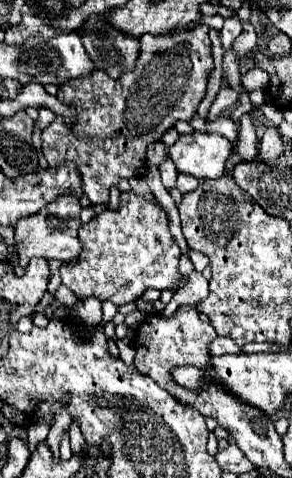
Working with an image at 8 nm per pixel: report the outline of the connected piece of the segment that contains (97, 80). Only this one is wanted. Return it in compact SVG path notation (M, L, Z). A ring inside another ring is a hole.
M199 25L193 31L185 33L167 33L167 35L143 35L141 39L139 61L135 61L135 69L131 73L123 73L119 79L107 77L103 71L95 71L87 77L73 79L61 85L57 97L73 105L77 109L77 123L73 129L67 129L63 119L55 119L43 131L43 155L49 167L57 167L59 161L73 161L81 171L83 191L93 205L101 205L109 201L109 189L117 185L121 179L131 179L143 173L145 169L145 151L149 143L155 143L163 137L163 133L177 123L177 119L191 121L193 113L197 111L201 99L205 97L207 77L213 69L211 57L211 41L209 41L209 27Z

